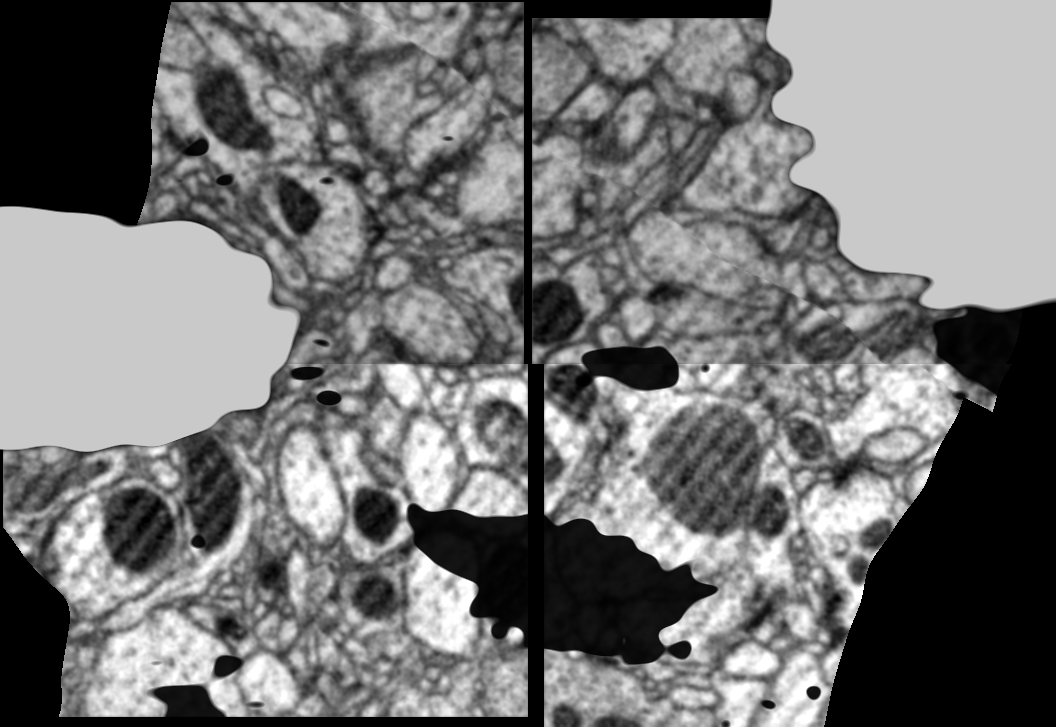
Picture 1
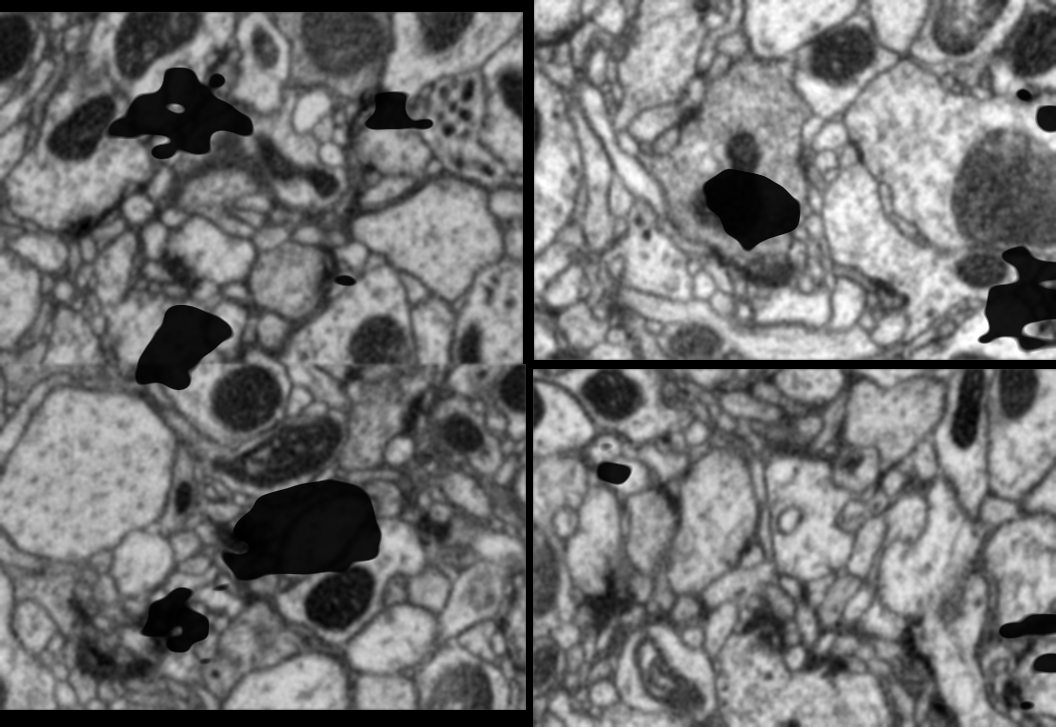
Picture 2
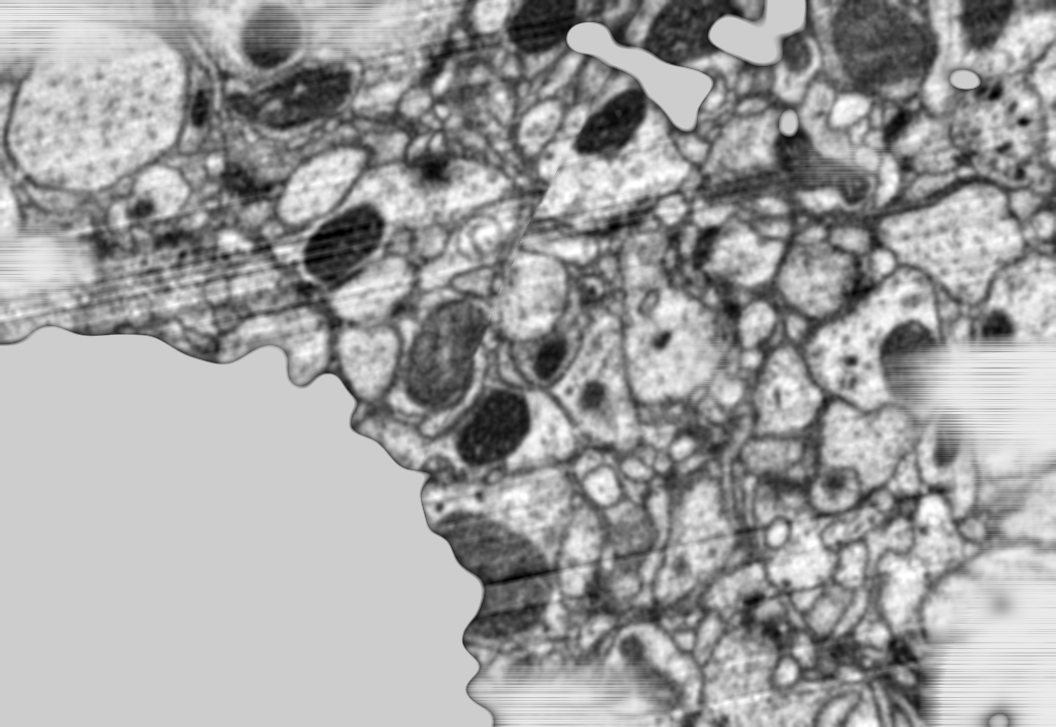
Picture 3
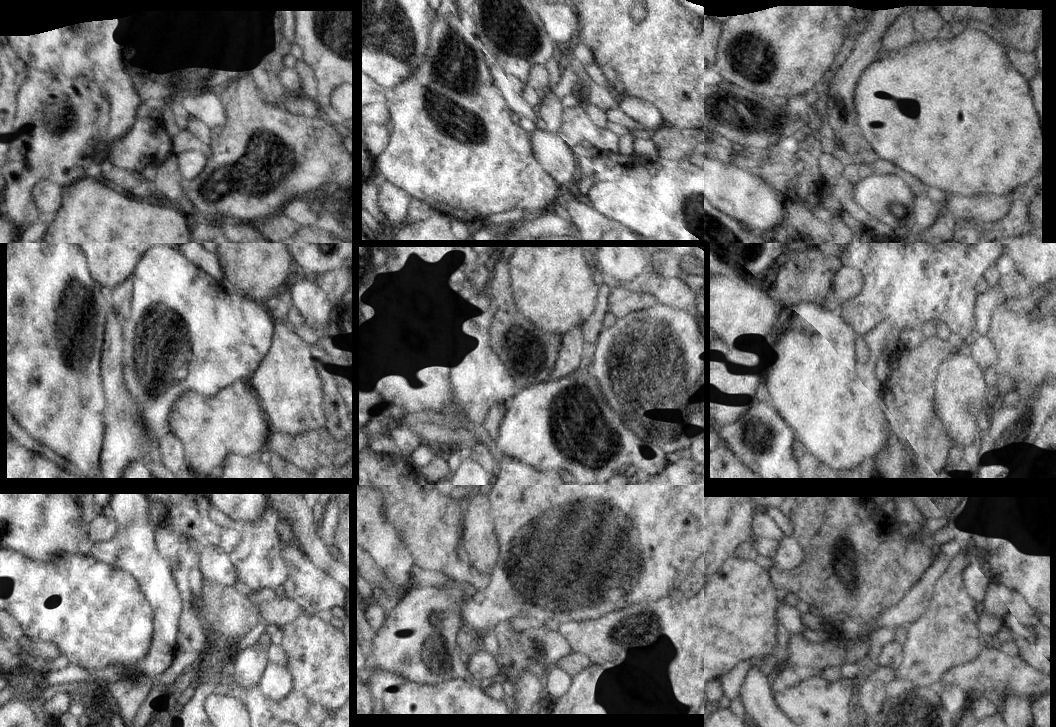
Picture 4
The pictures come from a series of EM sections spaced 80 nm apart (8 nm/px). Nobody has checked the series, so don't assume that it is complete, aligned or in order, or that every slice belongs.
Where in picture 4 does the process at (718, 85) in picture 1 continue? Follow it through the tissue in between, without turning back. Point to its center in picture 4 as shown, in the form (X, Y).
(211, 428)

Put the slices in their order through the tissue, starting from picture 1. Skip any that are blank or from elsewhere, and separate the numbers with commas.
1, 2, 3, 4

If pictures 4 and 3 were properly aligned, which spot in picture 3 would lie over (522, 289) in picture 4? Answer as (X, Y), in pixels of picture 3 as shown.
(556, 297)

